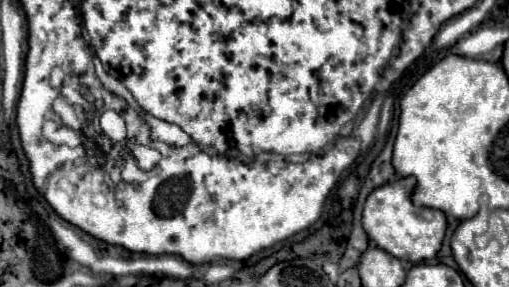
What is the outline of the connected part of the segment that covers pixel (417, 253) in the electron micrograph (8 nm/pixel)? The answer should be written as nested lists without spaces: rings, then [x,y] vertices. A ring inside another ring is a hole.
[[[399,178],[395,182],[387,182],[379,188],[375,188],[363,208],[363,228],[367,236],[385,252],[393,254],[399,260],[407,262],[423,262],[435,258],[435,254],[441,250],[443,236],[445,236],[445,214],[439,210],[427,210],[417,208],[411,202],[411,192],[415,188],[415,178]],[[419,210],[425,210],[425,214],[419,214]]]

